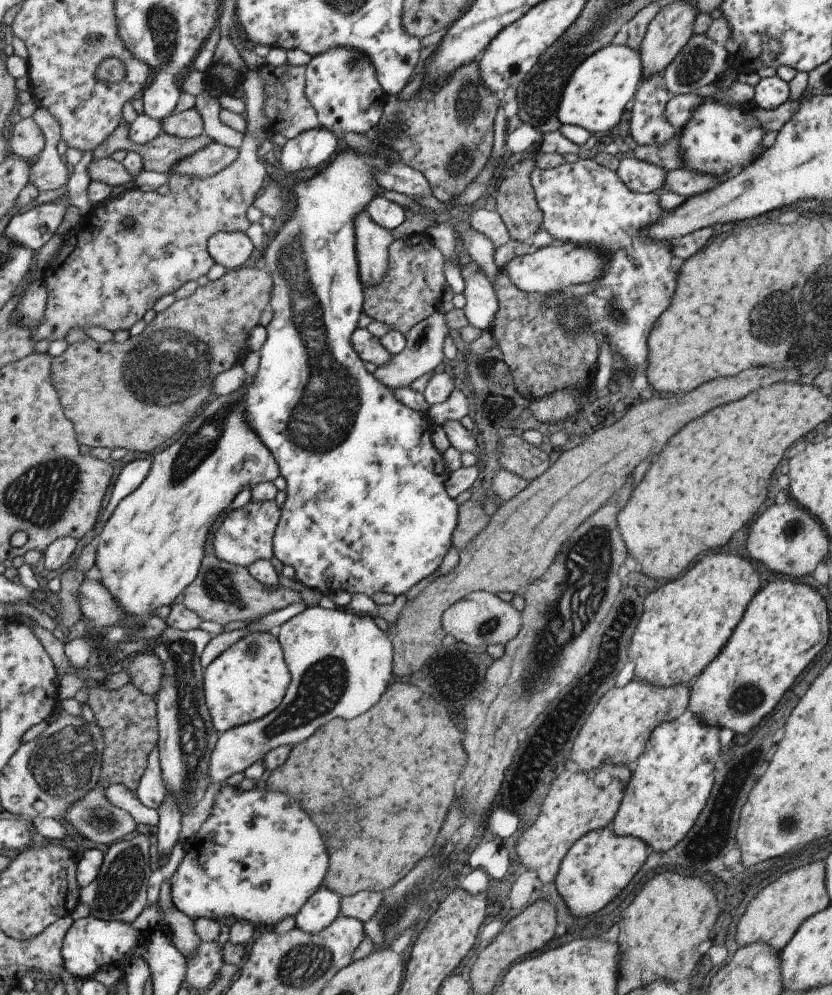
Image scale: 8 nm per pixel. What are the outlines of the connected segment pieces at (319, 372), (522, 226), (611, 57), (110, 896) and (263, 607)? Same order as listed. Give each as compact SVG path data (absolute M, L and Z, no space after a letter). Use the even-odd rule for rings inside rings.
M346 147L342 151L338 153L335 152L333 158L328 162L326 167L323 167L321 170L317 172L311 172L305 179L299 179L298 176L291 176L291 178L284 177L285 180L291 180L290 186L288 186L288 193L293 194L293 208L291 208L291 212L289 212L289 216L286 218L285 221L281 224L281 227L278 230L274 229L273 237L269 237L265 243L264 247L258 251L256 254L258 259L260 260L260 265L265 269L265 272L270 274L272 280L272 287L270 290L270 301L268 304L270 305L272 318L270 322L264 326L266 330L266 339L265 342L261 345L261 348L258 350L258 367L256 373L254 374L254 379L252 382L246 387L244 391L244 421L252 428L253 434L255 434L256 438L258 438L266 447L267 450L271 453L271 456L275 459L275 462L278 464L278 471L279 474L285 480L285 488L284 491L286 492L286 498L283 502L283 506L280 508L280 515L278 518L278 523L275 525L274 528L274 535L272 538L272 554L282 562L282 564L289 564L291 568L294 570L294 576L292 577L293 580L300 582L303 586L307 586L307 588L313 588L313 590L318 590L322 595L329 596L329 594L333 594L337 592L337 590L343 590L350 595L356 595L361 593L362 595L372 597L375 593L389 593L392 594L394 597L399 596L399 594L403 594L411 588L411 586L415 586L419 580L423 580L426 576L433 574L435 569L438 568L442 558L445 556L445 553L450 548L450 538L453 532L453 529L456 527L456 520L458 517L458 504L455 503L455 499L449 498L447 493L444 489L444 482L447 480L449 471L447 470L446 466L444 465L443 457L441 457L441 453L433 446L431 435L434 433L436 428L436 423L428 416L427 411L415 411L405 407L399 400L395 399L393 395L393 389L387 388L383 386L380 382L377 382L375 378L373 378L372 374L369 374L365 370L365 363L355 354L355 351L351 347L351 334L353 329L357 326L357 320L359 317L363 315L363 293L362 289L363 286L358 277L358 262L357 262L357 255L355 250L355 237L354 237L354 220L356 216L364 210L365 207L368 206L368 202L371 199L374 199L377 194L377 190L379 190L379 185L375 180L375 174L378 169L382 169L383 167L389 166L389 160L385 158L384 155L376 156L373 153L365 154L359 153L354 149L350 149Z
M516 160L513 176L501 180L497 188L495 208L512 240L529 242L542 226L542 212L537 206L529 180L534 160Z
M625 45L601 47L587 56L567 79L557 105L557 120L560 124L581 126L587 132L607 134L619 122L629 98L634 98L642 82L641 73L638 50L634 51Z
M136 832L129 835L128 838L111 844L102 858L100 869L95 878L86 887L79 888L77 904L85 904L90 910L89 915L95 918L104 921L116 920L131 923L145 907L145 890L147 890L147 879L150 874L148 848L147 837Z
M213 554L202 558L195 578L182 590L182 595L183 606L193 611L201 621L211 620L222 626L237 620L254 621L301 600L297 591L281 585L268 589L255 580L245 567L233 566Z

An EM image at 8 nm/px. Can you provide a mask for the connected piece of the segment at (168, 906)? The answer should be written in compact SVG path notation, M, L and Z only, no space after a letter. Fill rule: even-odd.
M165 879L160 884L157 905L163 913L163 920L169 928L169 932L171 932L171 943L184 960L191 960L197 954L200 940L194 930L192 920L183 912L173 908L169 892L170 881Z

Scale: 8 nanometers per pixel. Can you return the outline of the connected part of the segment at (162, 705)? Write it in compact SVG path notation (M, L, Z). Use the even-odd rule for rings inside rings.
M167 625L158 636L150 640L150 652L158 658L163 667L157 692L153 696L156 704L156 729L158 730L156 749L158 750L160 771L166 788L166 795L173 795L176 798L174 803L178 806L181 815L189 808L194 807L195 803L199 802L203 796L207 786L208 760L218 738L204 701L203 669L199 665L199 654L212 637L213 635L200 629L182 631Z

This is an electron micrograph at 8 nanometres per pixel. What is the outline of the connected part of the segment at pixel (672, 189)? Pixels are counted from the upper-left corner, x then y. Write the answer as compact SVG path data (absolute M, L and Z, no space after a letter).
M675 169L667 171L662 178L662 188L669 193L675 193L685 198L695 196L704 190L709 190L723 179L710 177L697 173L696 171L688 171L687 169Z

